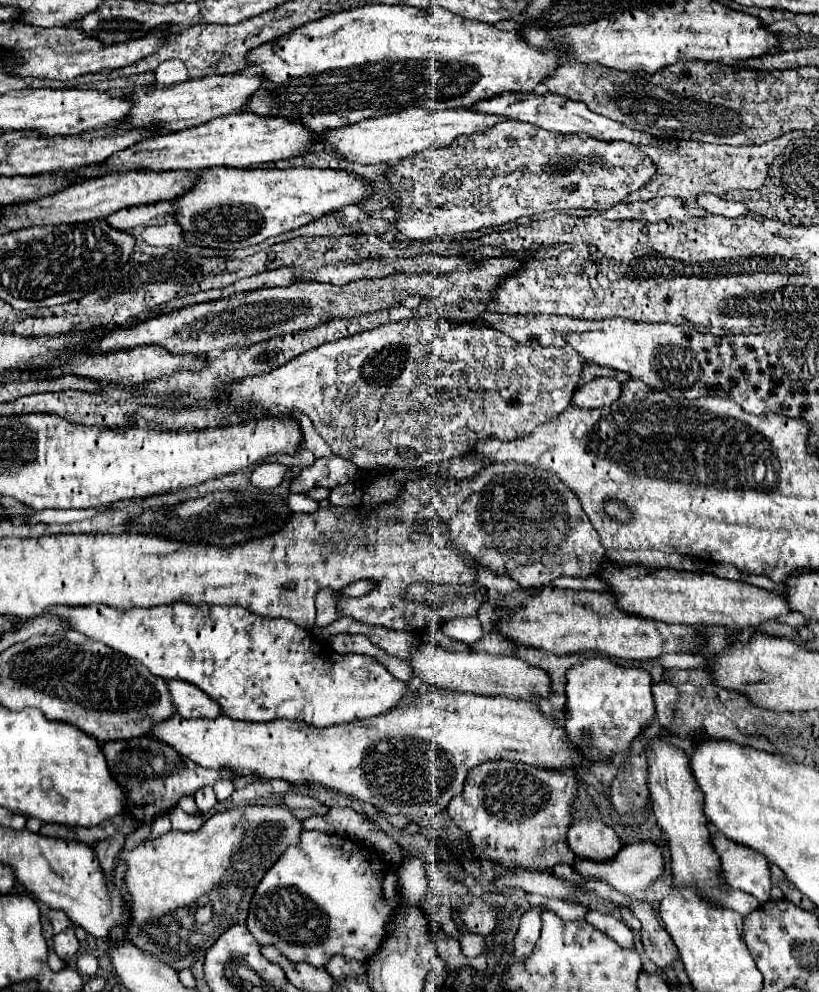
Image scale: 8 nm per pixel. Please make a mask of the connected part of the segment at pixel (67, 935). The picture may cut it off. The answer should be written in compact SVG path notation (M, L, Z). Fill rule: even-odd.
M69 927L69 929L61 931L59 935L55 935L53 937L53 949L61 959L71 959L79 949L79 941L77 941L75 929Z

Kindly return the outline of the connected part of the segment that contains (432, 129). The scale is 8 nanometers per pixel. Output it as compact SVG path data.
M405 109L399 113L365 119L355 125L347 125L341 129L331 129L323 135L323 145L327 151L337 151L349 161L357 163L381 163L381 161L401 161L405 157L413 157L433 145L445 147L451 145L459 135L485 133L501 121L509 121L507 117L495 117L487 113L477 113L473 109Z

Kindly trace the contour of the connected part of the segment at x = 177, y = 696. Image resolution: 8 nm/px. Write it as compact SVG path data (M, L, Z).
M167 681L169 685L169 693L171 699L177 707L177 713L185 719L213 719L221 715L221 707L213 705L213 701L209 701L209 697L205 697L205 693L201 693L201 689L197 689L195 685L189 685L189 681Z

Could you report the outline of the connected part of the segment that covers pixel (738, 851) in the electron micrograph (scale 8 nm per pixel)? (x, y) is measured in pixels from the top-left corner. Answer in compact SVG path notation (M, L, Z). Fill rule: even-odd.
M717 829L711 833L713 845L723 863L725 883L731 889L741 889L753 895L759 903L771 899L771 869L761 853L741 843L729 841Z

